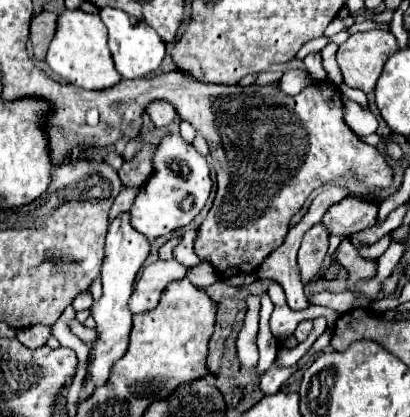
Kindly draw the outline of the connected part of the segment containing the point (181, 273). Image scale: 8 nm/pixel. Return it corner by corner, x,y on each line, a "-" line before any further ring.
156,260
154,264
148,264
140,276
140,280
134,286
132,298
130,298
130,310
134,314
138,312
148,312
156,308
162,290
176,280
186,278
188,266
176,262
176,260

